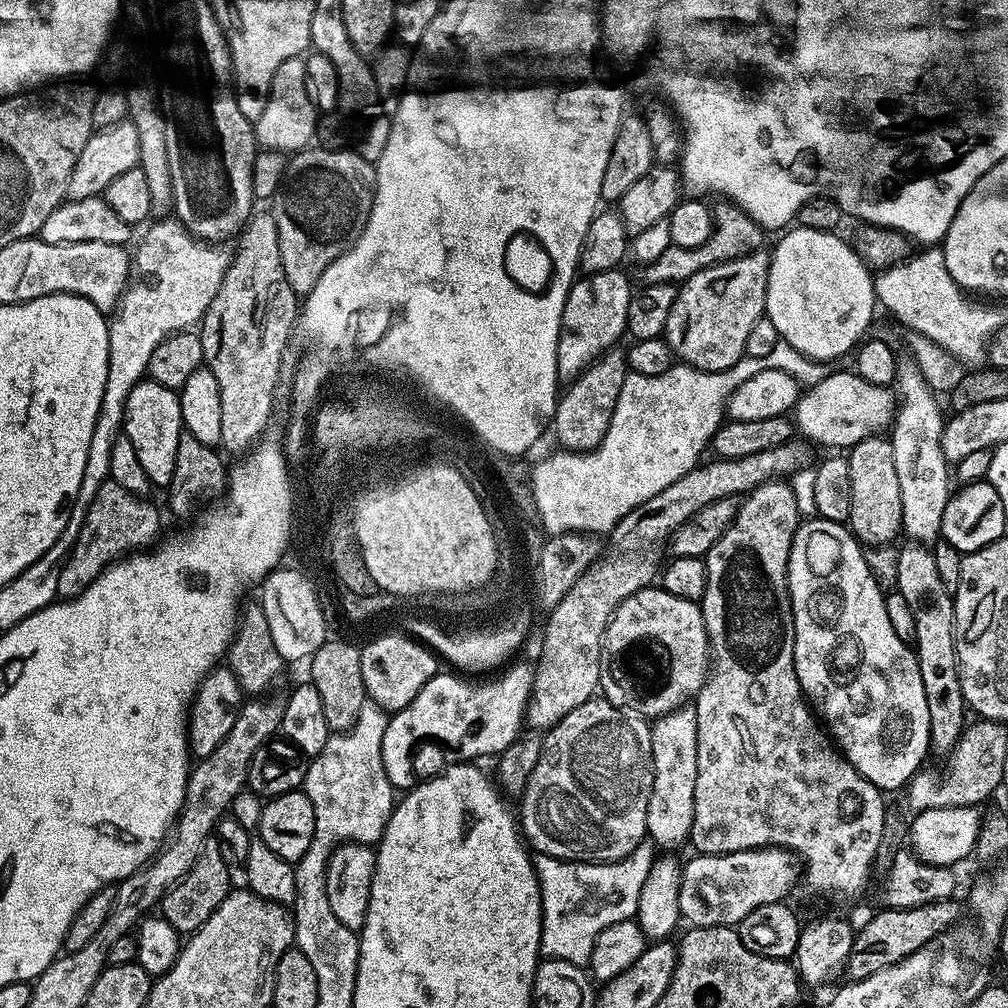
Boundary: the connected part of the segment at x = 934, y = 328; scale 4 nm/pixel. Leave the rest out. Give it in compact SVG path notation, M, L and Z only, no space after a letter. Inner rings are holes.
M943 251L921 252L924 252L921 256L913 255L902 264L883 269L875 277L877 301L883 307L885 304L906 327L916 328L912 330L918 330L919 335L930 338L940 348L952 353L961 365L983 365L989 359L993 338L1005 327L1006 320L998 313L968 301L971 299L954 282Z

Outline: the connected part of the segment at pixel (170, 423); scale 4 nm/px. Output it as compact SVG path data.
M148 378L132 391L124 415L123 435L134 446L134 454L138 454L142 470L146 470L146 478L150 478L157 489L172 487L174 466L178 466L178 442L182 442L185 431L180 397L173 389Z

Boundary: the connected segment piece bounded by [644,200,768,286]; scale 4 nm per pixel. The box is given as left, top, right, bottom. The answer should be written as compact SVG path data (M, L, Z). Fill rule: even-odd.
M719 201L718 206L713 207L714 232L709 242L694 250L683 250L677 252L675 247L668 248L666 254L658 259L645 270L647 285L654 284L683 284L685 281L701 273L702 270L712 268L714 265L724 264L738 258L748 257L754 252L761 251L765 245L767 231L760 224L755 223L752 218L745 214L741 208L731 201Z

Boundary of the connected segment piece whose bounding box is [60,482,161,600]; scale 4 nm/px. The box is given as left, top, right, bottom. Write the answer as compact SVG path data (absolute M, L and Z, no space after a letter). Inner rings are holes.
M111 482L98 490L98 498L88 508L82 534L60 575L60 596L63 599L75 600L111 564L125 559L129 554L139 554L151 549L161 539L160 516L150 505L144 503L148 502L132 496L122 490L122 486Z

